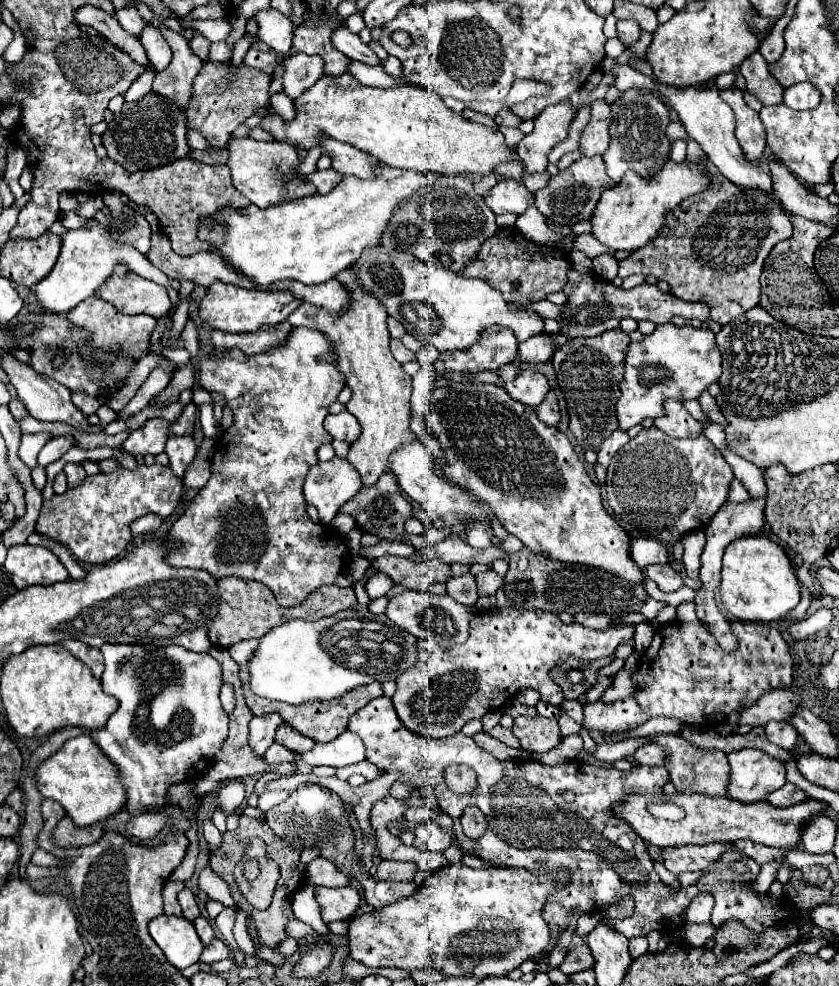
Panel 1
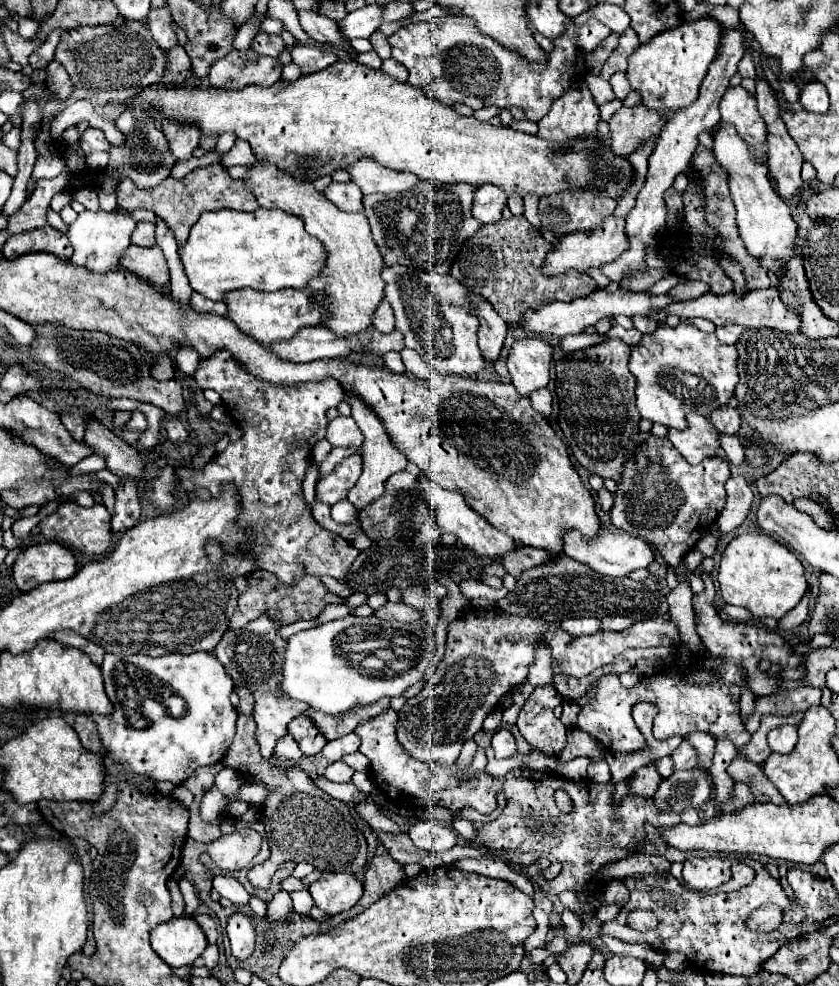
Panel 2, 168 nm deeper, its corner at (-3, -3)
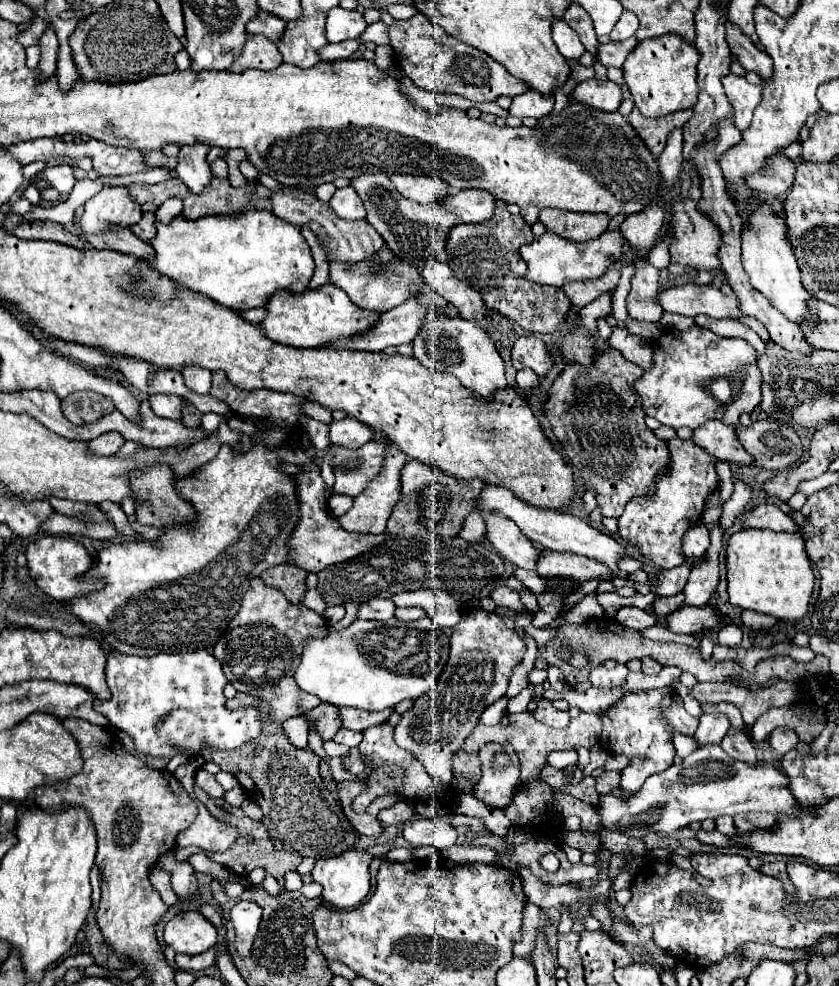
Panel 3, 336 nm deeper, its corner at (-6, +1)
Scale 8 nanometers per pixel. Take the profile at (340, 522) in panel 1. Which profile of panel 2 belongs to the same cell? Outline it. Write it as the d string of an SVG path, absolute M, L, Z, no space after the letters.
M348 500L336 502L336 504L332 506L332 518L334 518L334 522L338 522L338 524L352 524L354 518L356 518L356 508L354 508L354 504L348 502Z

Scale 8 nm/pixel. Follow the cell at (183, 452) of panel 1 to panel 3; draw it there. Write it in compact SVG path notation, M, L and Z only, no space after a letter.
M153 394L149 396L151 410L161 418L181 420L181 398L175 394Z

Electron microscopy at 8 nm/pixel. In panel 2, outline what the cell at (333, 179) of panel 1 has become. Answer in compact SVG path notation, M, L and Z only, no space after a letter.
M330 182L324 188L324 196L334 202L340 210L360 212L362 210L362 192L354 182Z

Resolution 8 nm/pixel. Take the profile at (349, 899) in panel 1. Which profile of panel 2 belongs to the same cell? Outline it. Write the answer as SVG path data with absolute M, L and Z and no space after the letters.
M324 872L320 882L310 884L310 894L320 910L334 916L356 906L362 896L362 884L350 874Z

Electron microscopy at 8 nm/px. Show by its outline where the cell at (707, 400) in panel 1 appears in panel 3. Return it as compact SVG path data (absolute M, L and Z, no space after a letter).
M757 420L749 428L737 426L741 444L753 454L753 466L765 470L785 470L799 464L803 458L801 440L795 428L781 420Z

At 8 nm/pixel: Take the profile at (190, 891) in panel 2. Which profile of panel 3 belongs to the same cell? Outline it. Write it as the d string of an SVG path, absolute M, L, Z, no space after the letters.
M163 854L157 860L157 866L159 866L159 862L161 862L161 868L171 874L171 886L173 886L175 894L181 900L189 900L197 892L197 880L195 880L191 864L175 860L173 854Z

